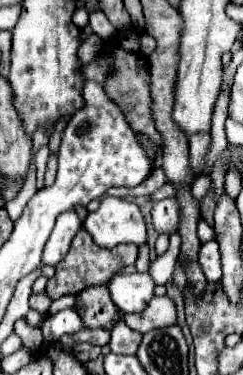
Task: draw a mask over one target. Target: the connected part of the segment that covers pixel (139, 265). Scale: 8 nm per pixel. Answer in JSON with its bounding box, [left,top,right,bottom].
[135,244,151,272]

